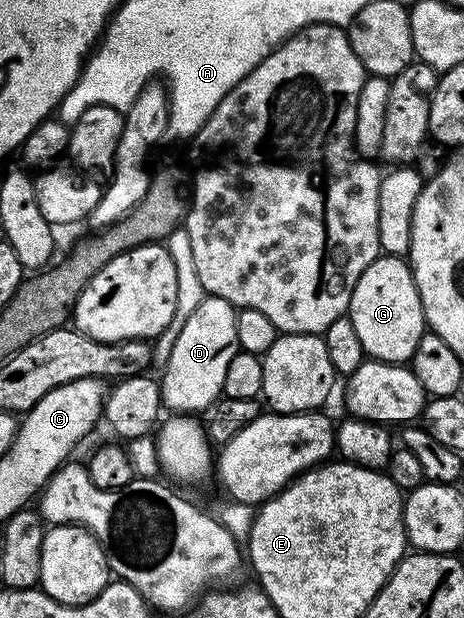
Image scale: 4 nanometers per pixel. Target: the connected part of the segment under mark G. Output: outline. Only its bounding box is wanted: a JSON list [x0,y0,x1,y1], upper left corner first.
[347,256,427,364]

